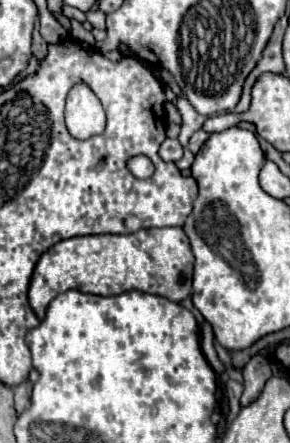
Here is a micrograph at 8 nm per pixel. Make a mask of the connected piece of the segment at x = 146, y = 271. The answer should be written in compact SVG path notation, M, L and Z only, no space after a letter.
M148 228L148 230L138 230L134 234L74 236L68 240L60 240L58 244L54 244L50 250L46 250L40 256L30 280L28 300L34 314L40 318L40 322L46 316L48 302L66 290L80 290L80 292L98 294L98 296L114 296L126 290L138 290L138 292L164 296L172 302L180 302L186 296L190 296L192 268L194 268L194 256L190 252L190 244L182 228Z

